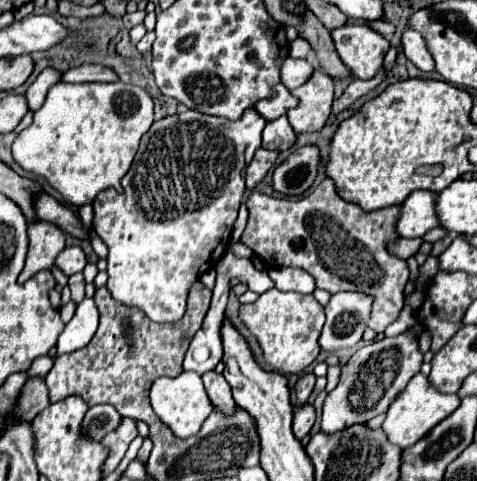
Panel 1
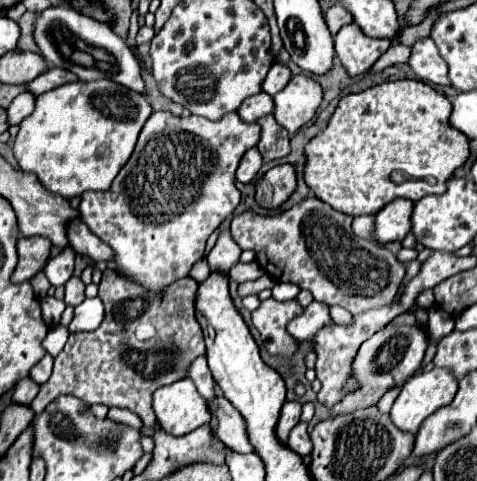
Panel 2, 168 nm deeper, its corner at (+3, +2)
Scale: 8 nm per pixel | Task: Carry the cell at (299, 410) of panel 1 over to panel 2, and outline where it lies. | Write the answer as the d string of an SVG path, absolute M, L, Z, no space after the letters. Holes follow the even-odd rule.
M297 423L289 435L289 449L293 449L297 455L301 457L307 457L311 455L311 449L313 449L313 443L309 439L309 433L307 433L307 423Z

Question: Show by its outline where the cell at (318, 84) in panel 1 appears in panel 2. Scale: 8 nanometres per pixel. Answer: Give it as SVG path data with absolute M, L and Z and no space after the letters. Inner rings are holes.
M295 75L285 85L285 89L281 89L273 97L273 115L277 123L285 127L289 135L293 135L301 125L305 125L315 115L321 99L323 91L315 79L307 75Z

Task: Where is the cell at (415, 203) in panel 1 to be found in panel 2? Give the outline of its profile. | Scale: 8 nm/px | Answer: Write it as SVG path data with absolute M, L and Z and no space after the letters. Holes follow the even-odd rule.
M397 199L385 205L375 215L375 227L373 227L373 241L379 245L387 245L391 241L403 241L403 237L409 233L409 213L413 211L413 201Z

